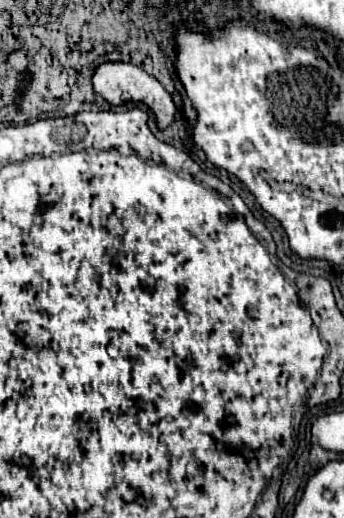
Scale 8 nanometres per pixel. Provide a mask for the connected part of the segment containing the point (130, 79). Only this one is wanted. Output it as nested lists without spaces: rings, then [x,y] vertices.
[[[103,63],[93,75],[93,87],[95,87],[95,93],[99,93],[111,105],[123,105],[129,101],[145,103],[155,113],[157,125],[161,131],[167,129],[175,119],[177,107],[173,103],[173,97],[165,91],[165,87],[155,77],[151,77],[149,73],[145,73],[143,69],[139,69],[131,63]]]

